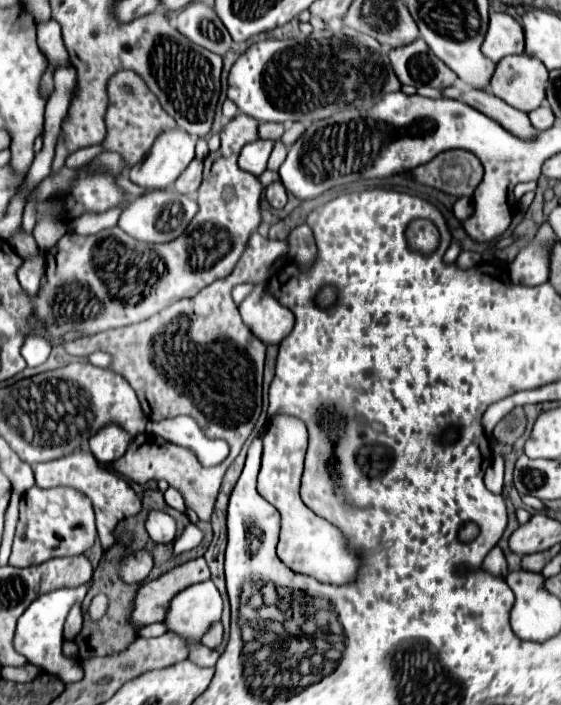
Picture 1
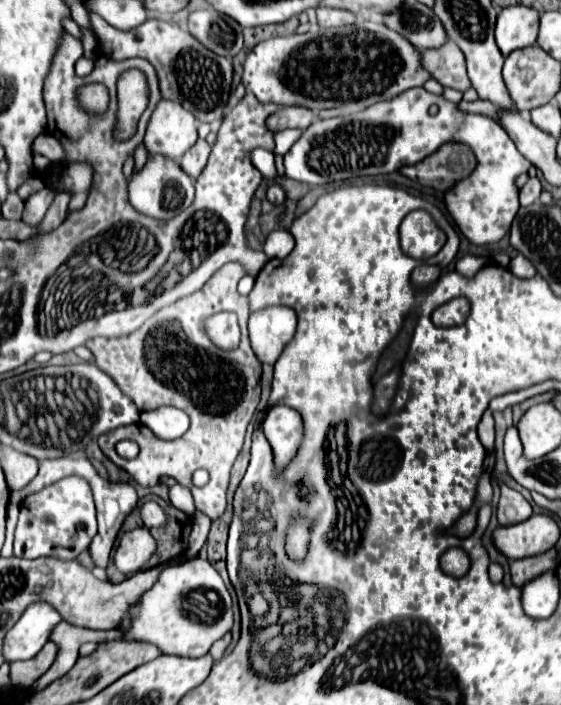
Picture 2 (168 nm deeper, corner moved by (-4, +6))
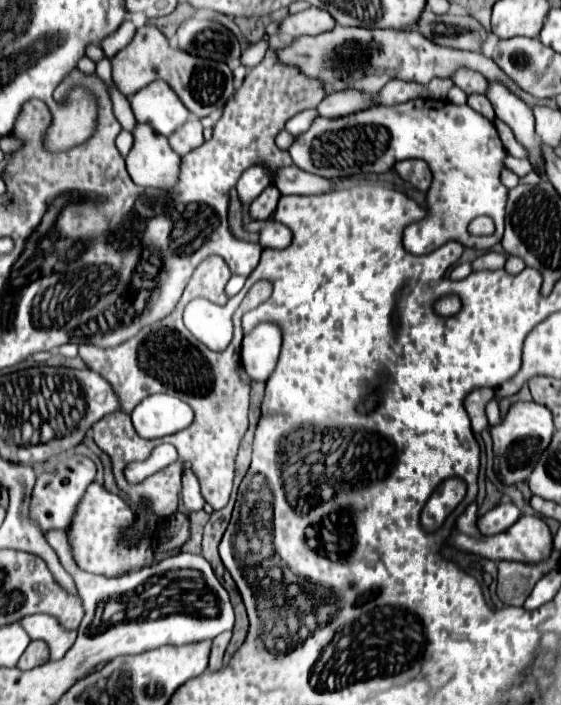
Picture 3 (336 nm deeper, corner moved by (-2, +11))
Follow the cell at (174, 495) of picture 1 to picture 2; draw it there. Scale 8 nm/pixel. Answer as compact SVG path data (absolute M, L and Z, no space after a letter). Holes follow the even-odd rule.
M174 485L174 487L170 487L170 501L172 501L172 505L176 507L176 509L180 509L180 511L184 511L186 515L192 515L194 513L194 501L192 501L192 495L190 495L190 491L186 489L186 487L182 487L182 485Z

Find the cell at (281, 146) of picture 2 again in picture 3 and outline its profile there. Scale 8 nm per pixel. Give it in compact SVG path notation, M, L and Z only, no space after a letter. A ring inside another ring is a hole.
M312 108L312 110L302 110L302 112L298 112L294 118L290 118L290 120L286 122L286 130L288 130L290 134L298 136L298 134L302 134L302 132L306 132L306 130L310 128L310 124L314 122L316 116L318 116L316 108Z

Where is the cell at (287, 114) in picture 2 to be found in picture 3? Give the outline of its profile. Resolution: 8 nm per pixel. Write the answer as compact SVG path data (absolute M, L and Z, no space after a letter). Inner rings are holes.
M332 92L318 104L318 112L320 116L340 118L372 106L378 106L378 102L368 92Z

